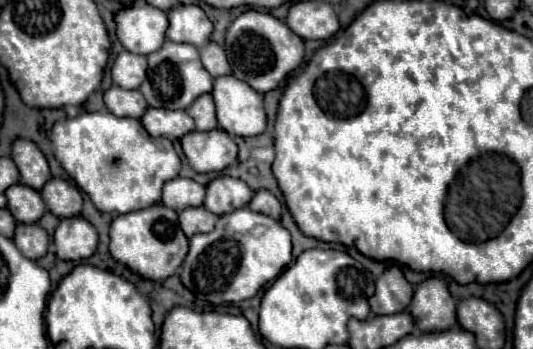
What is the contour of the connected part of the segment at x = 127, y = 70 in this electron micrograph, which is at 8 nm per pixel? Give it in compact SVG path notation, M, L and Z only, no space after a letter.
M129 51L119 53L111 69L113 83L125 89L139 89L139 85L145 81L145 75L147 75L147 57L133 55Z

